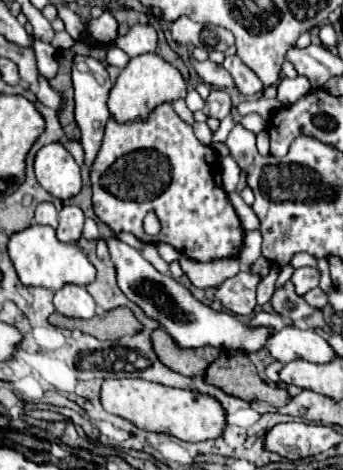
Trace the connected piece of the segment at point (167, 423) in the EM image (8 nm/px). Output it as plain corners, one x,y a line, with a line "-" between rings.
103,380
101,404
109,414
133,422
145,432
163,432
183,442
201,442
219,438
225,426
225,412
217,400
193,390
179,390
147,380

